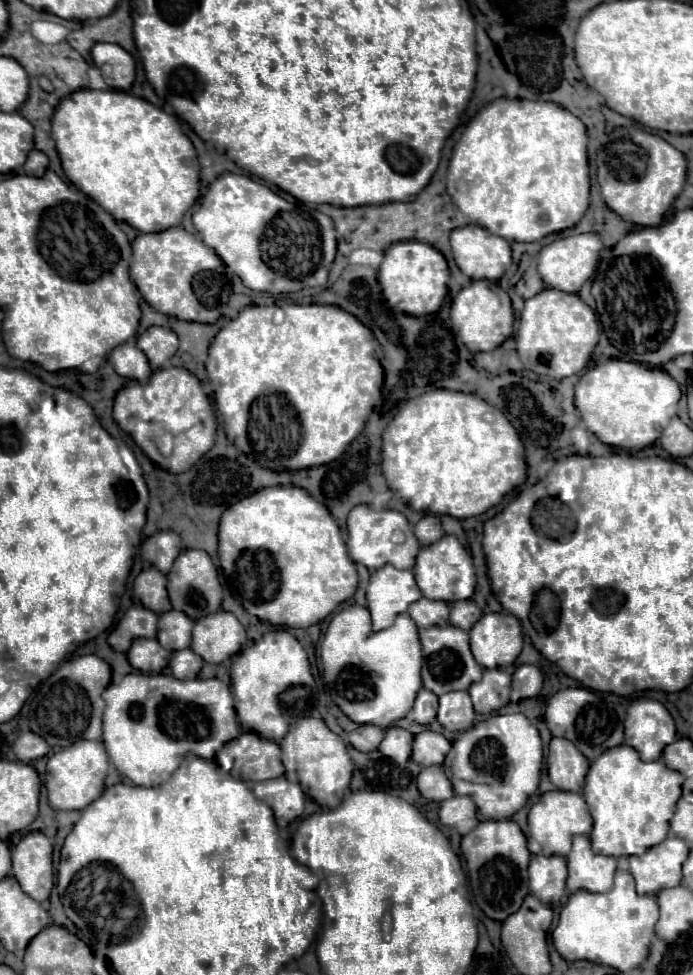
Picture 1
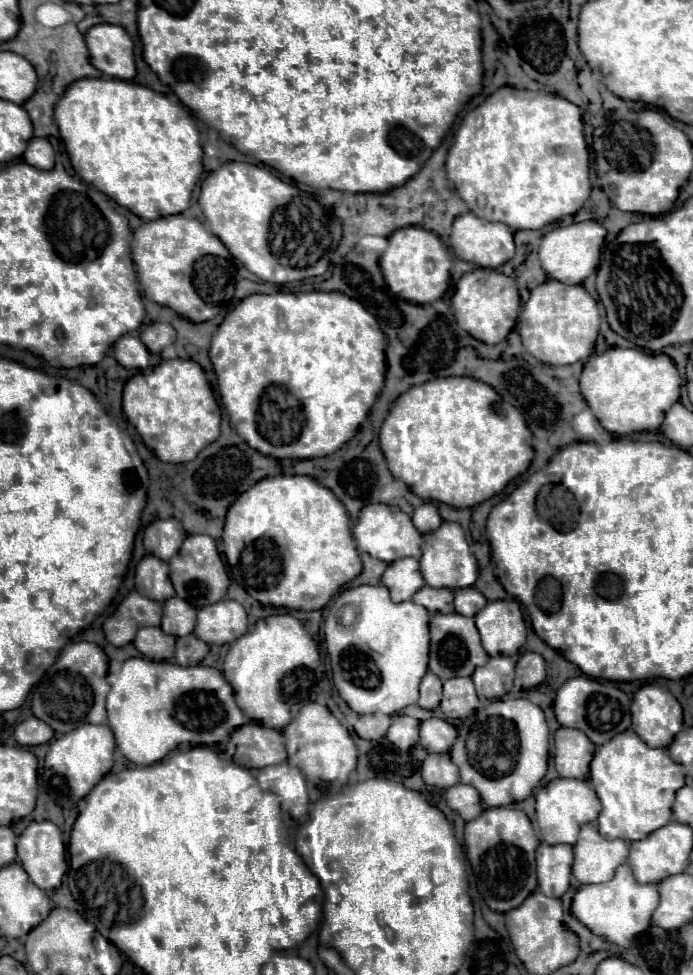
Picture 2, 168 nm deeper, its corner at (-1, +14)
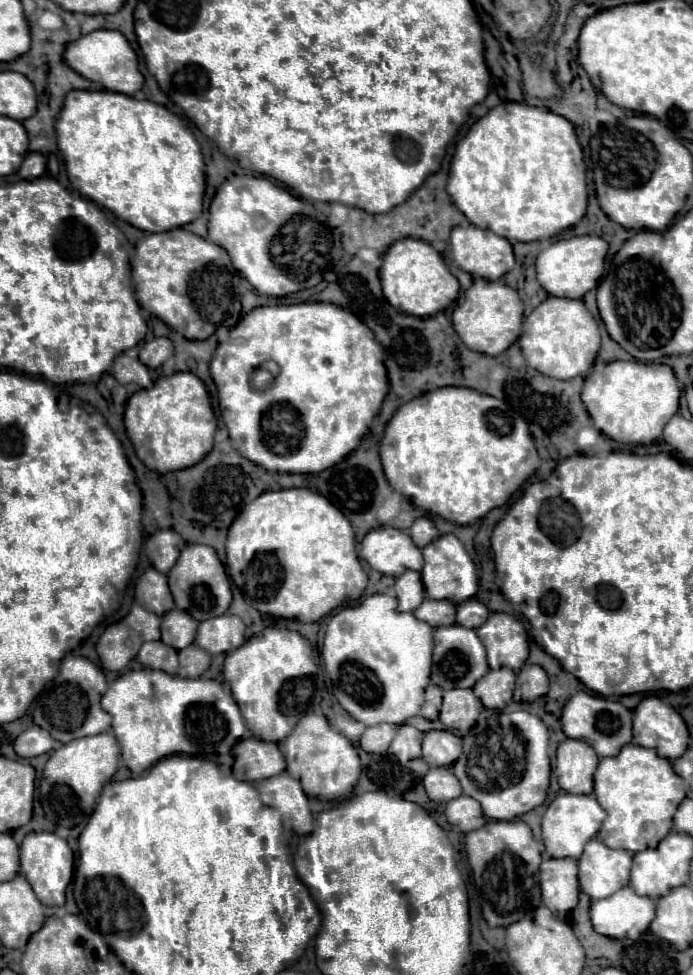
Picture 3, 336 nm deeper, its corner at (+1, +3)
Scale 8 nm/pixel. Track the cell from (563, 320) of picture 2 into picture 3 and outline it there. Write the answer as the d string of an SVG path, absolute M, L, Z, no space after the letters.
M547 297L539 307L535 307L533 313L525 317L523 333L519 337L525 361L553 379L571 379L585 373L595 361L599 343L599 327L583 301L561 297Z

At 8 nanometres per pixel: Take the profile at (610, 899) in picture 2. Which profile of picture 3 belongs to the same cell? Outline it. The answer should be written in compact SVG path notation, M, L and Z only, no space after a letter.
M629 885L607 899L591 901L589 915L597 933L611 939L639 939L653 921L655 903L637 895Z

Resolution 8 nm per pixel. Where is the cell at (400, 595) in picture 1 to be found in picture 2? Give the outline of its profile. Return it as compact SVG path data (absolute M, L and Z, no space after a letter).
M401 558L389 564L381 584L389 588L393 602L405 602L411 600L411 596L423 588L425 582L419 572L419 562L415 558Z

